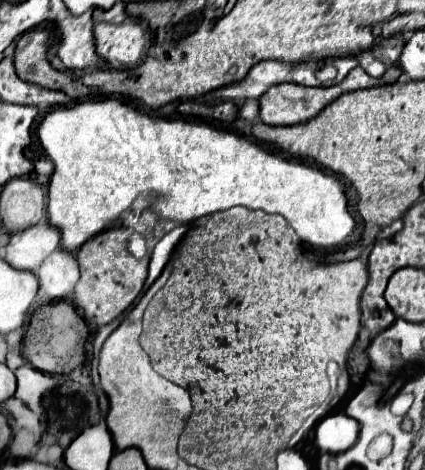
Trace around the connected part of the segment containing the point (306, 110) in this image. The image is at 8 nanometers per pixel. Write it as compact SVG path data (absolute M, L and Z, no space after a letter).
M293 84L293 92L267 92L261 96L261 120L267 124L293 126L315 114L315 88Z

